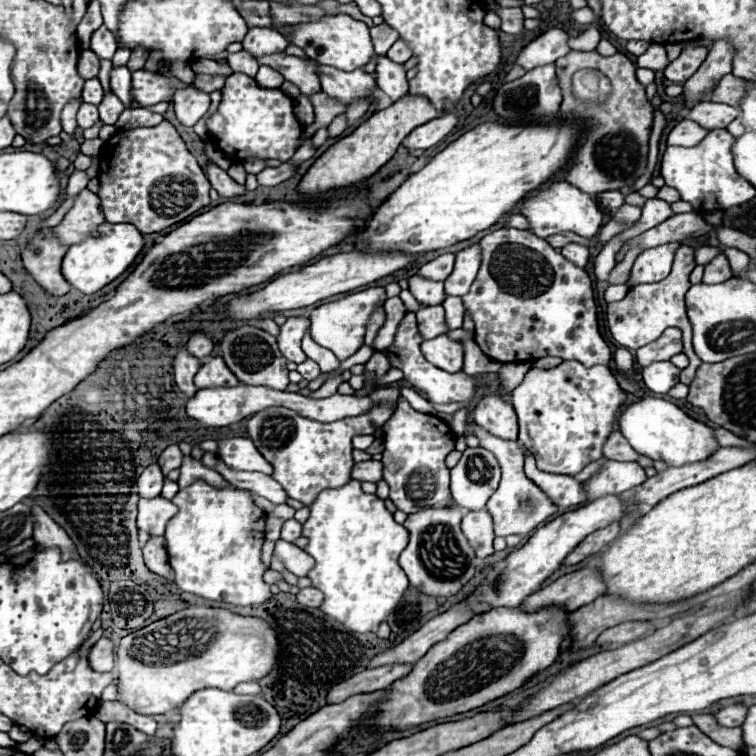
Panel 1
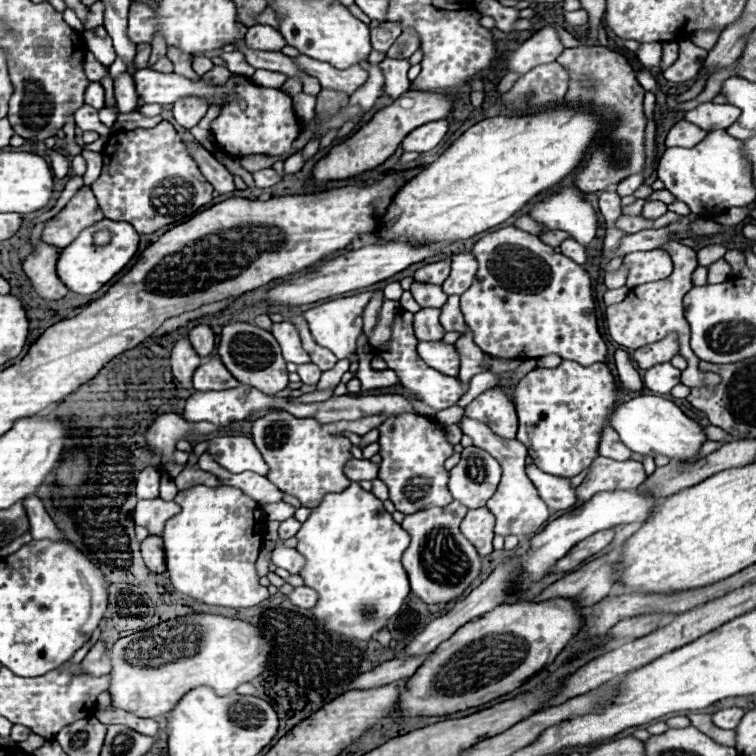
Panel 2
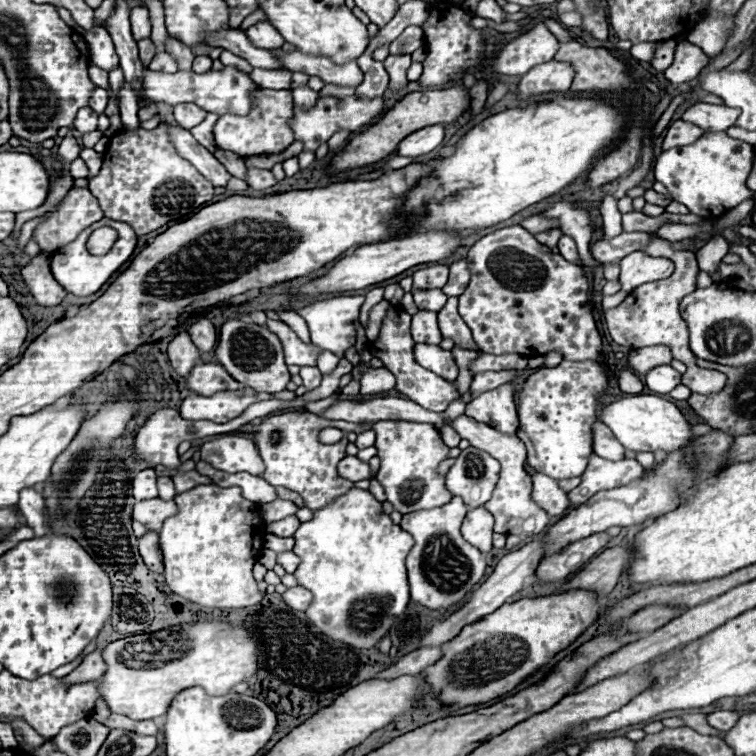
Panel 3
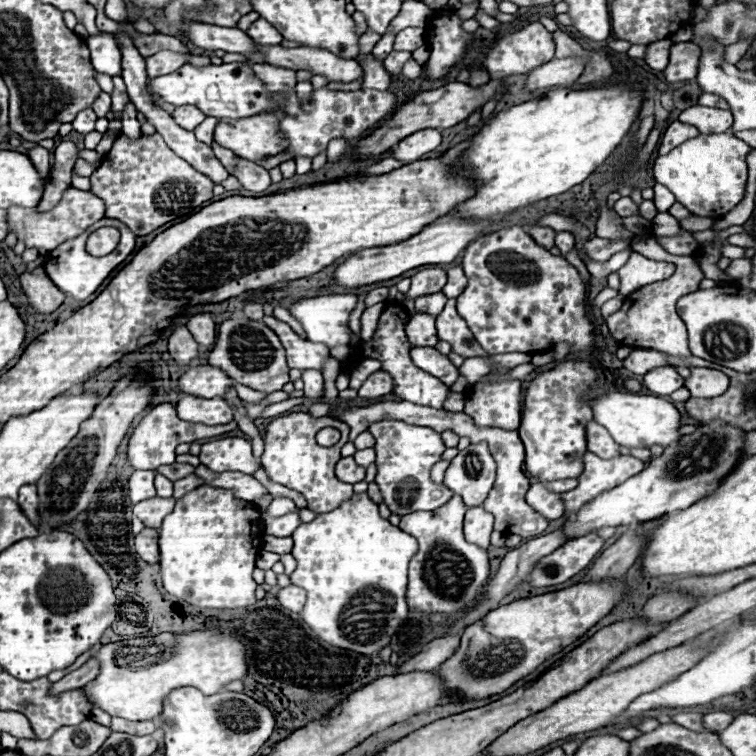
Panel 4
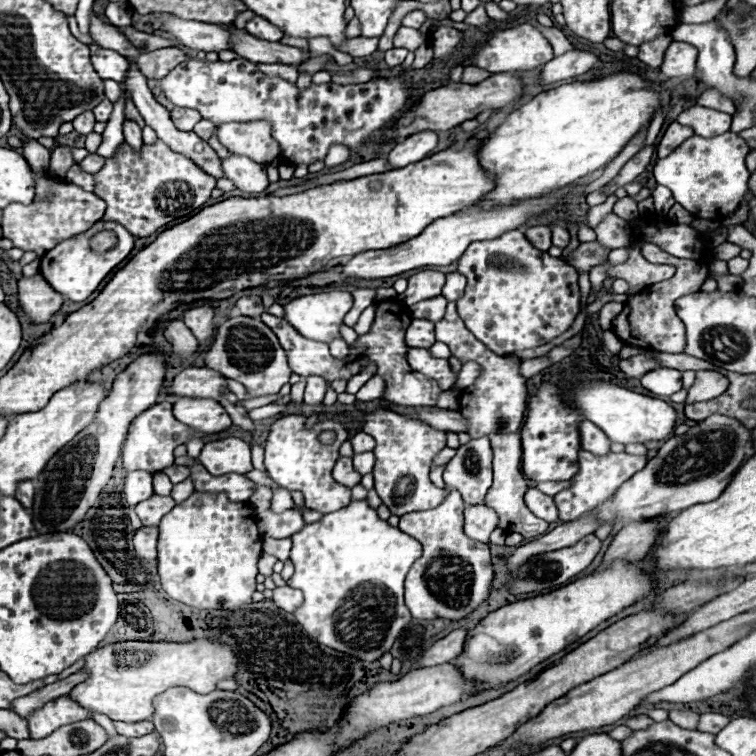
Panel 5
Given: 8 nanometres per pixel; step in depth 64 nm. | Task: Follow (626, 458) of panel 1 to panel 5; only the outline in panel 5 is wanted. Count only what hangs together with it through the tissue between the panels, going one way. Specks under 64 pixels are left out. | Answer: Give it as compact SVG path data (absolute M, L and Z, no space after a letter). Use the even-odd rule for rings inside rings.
M582 420L578 432L580 432L580 446L582 446L582 450L588 450L588 452L598 454L598 456L604 456L604 454L610 452L608 436L598 426L594 426L592 422Z

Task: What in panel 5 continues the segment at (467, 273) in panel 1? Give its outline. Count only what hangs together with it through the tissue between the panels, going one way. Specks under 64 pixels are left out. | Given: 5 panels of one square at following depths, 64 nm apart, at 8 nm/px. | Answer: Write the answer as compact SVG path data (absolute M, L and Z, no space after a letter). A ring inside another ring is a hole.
M450 272L450 274L446 274L446 284L442 288L442 296L448 302L456 302L464 296L464 286L466 286L466 278L460 276L458 272Z

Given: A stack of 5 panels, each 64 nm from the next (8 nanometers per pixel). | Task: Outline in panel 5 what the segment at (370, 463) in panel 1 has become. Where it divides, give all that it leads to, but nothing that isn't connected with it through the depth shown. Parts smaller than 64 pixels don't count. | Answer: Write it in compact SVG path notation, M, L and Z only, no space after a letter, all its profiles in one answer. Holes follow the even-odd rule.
M340 456L340 458L338 458L332 476L334 476L334 480L336 480L338 484L348 486L348 488L360 484L360 480L362 480L362 476L352 468L352 458L348 458L348 456Z

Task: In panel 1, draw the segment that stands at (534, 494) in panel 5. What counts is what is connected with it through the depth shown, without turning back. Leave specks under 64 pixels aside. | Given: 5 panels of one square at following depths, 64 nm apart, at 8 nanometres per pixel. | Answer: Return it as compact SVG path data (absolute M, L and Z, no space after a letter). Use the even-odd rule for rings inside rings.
M526 454L526 476L534 480L534 484L538 484L538 488L542 488L542 492L546 492L546 496L558 508L568 508L586 500L582 482L576 482L574 476L548 474L548 472L538 470L532 454Z

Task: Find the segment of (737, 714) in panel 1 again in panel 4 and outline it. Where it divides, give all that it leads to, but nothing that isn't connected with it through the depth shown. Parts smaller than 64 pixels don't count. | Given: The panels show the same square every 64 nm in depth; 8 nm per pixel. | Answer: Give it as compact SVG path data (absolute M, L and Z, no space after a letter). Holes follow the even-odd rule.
M710 712L710 714L704 714L704 718L702 718L704 728L710 732L722 732L724 728L730 726L732 720L734 718L728 712Z

